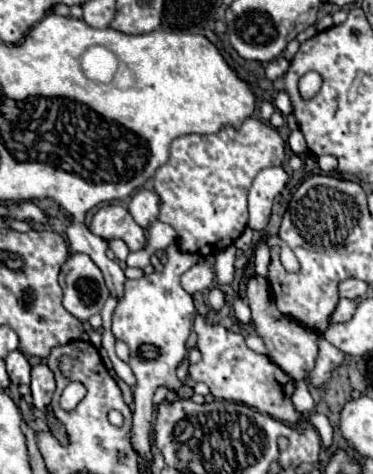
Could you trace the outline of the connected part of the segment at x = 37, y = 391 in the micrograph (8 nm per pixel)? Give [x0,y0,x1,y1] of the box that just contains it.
[31,363,55,409]

